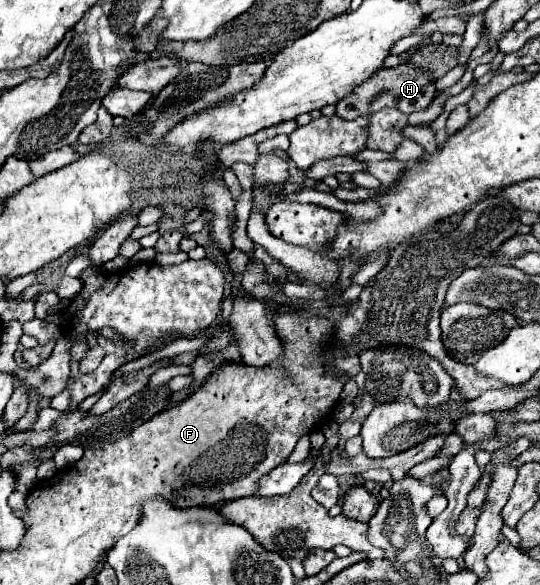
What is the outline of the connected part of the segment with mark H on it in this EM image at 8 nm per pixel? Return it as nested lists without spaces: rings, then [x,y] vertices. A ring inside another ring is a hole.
[[[410,62],[394,66],[394,68],[382,68],[378,74],[374,74],[374,78],[368,78],[366,82],[362,82],[362,86],[358,86],[358,90],[354,90],[354,94],[348,94],[342,102],[336,104],[336,114],[340,118],[346,120],[354,120],[362,114],[374,114],[386,106],[390,108],[398,108],[404,114],[416,112],[416,110],[426,110],[430,100],[434,98],[434,80],[432,74],[426,72],[422,68],[412,66]]]

